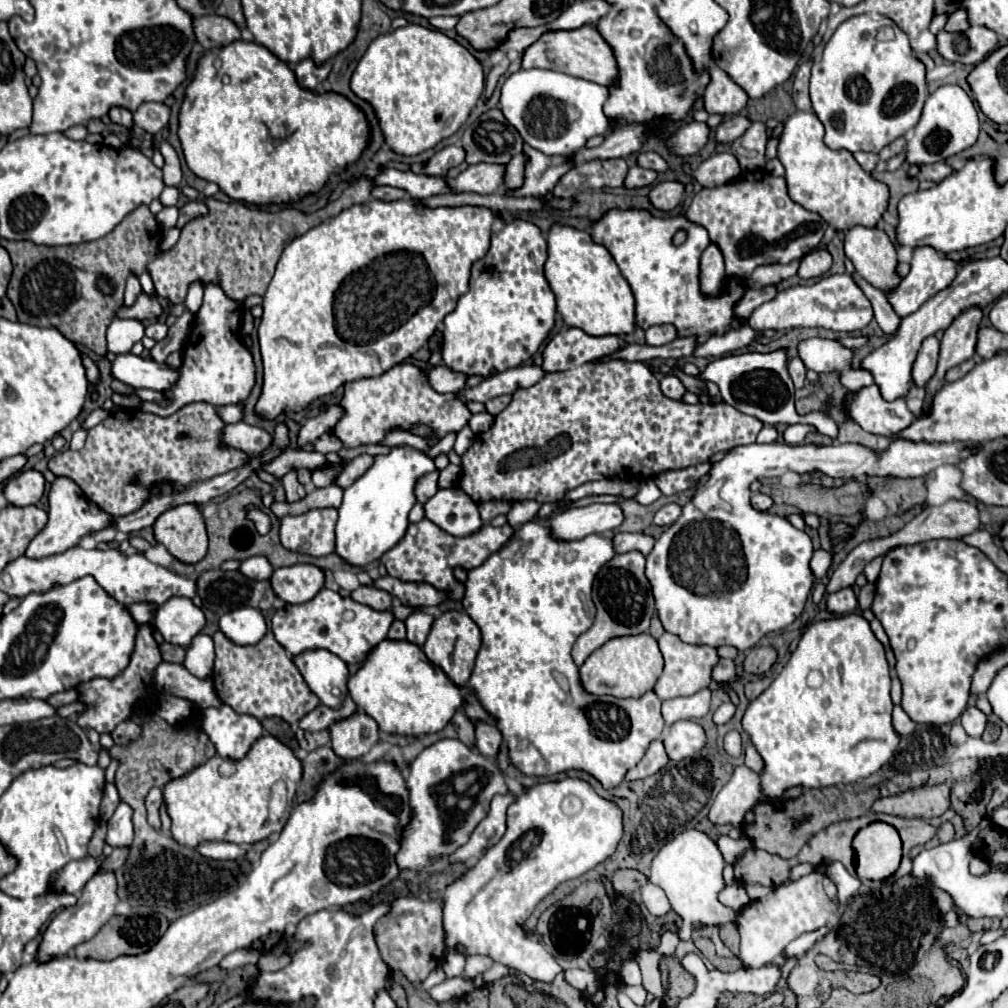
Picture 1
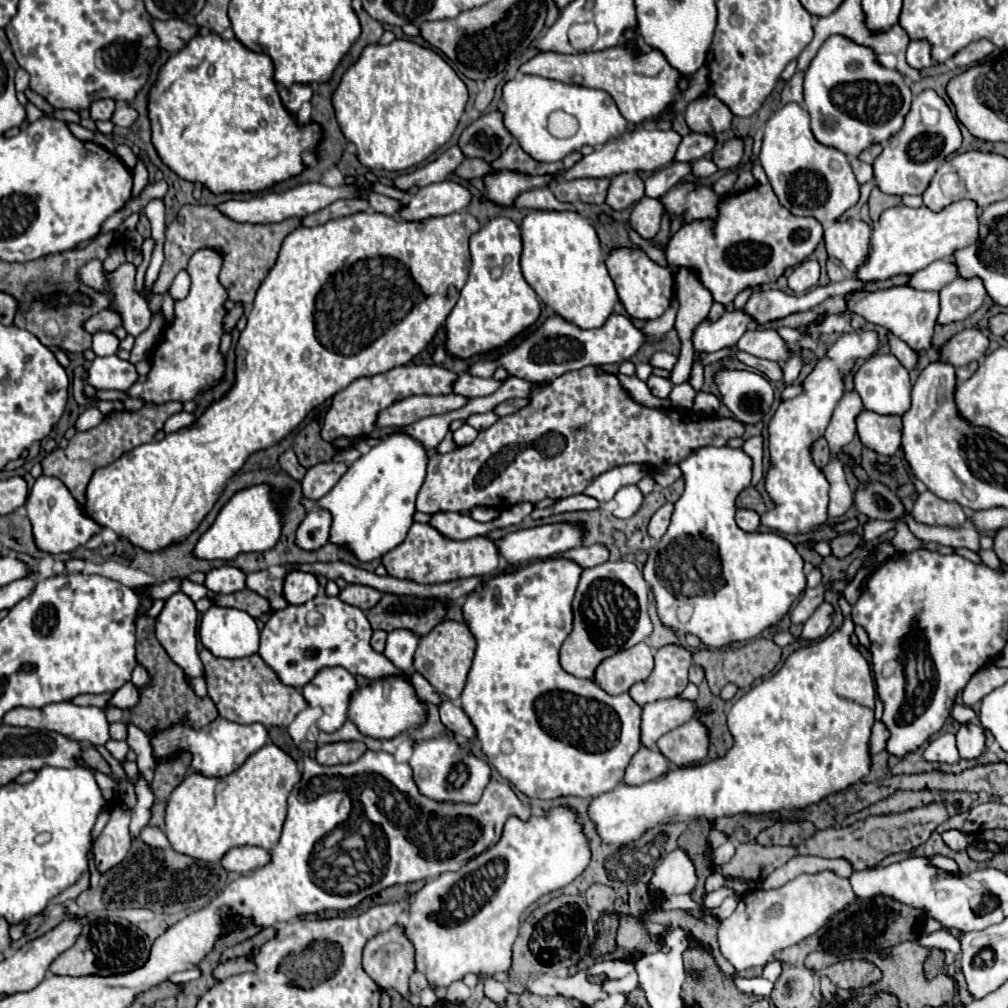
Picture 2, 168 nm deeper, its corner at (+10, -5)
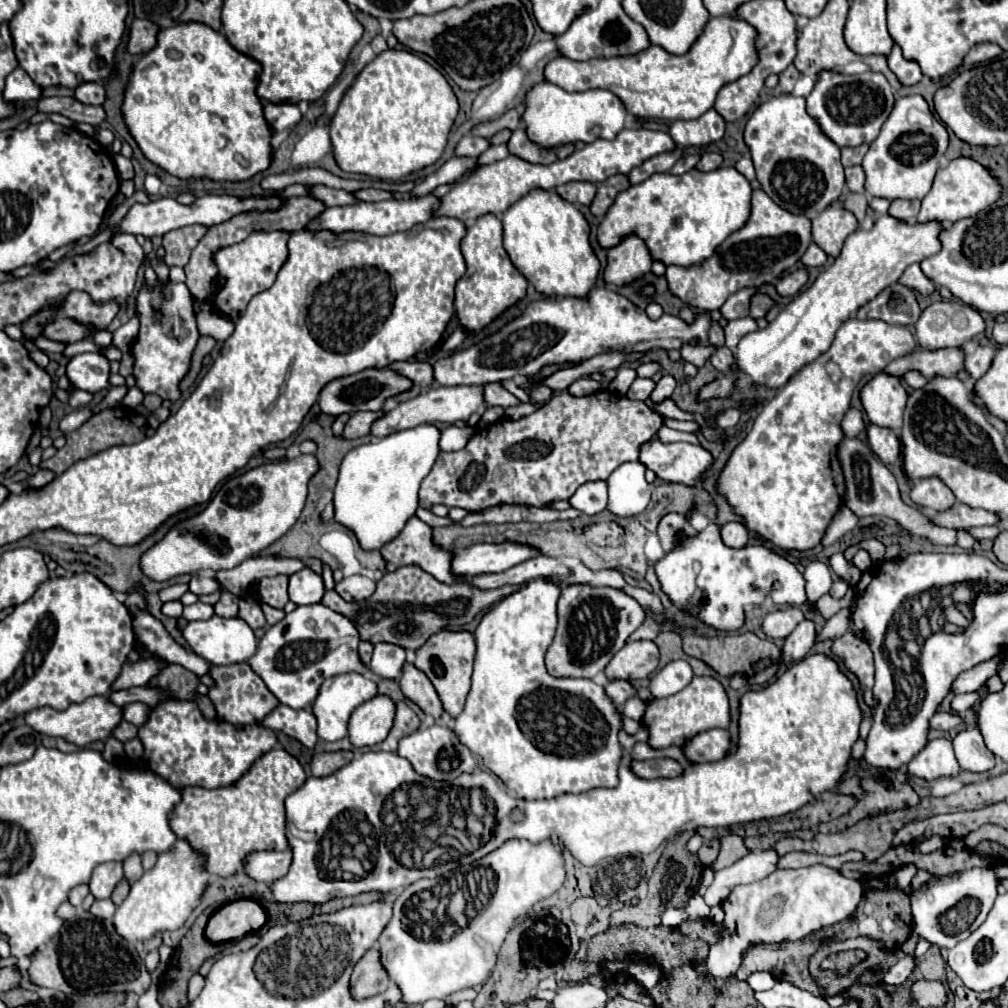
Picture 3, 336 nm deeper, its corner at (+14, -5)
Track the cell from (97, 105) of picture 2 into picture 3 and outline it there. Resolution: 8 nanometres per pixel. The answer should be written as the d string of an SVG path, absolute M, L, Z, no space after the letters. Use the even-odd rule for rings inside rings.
M85 82L75 90L75 98L83 104L89 104L89 106L101 106L105 102L105 90L101 84Z

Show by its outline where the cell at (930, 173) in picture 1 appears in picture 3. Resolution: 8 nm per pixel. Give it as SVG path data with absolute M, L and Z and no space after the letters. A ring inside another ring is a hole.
M961 156L961 158L951 160L951 164L947 168L937 170L933 188L921 200L921 210L919 210L917 220L919 222L929 222L929 220L957 222L961 218L973 216L973 214L985 210L985 206L991 206L993 202L997 202L1001 192L1003 192L1001 182L983 164L975 162L973 158Z

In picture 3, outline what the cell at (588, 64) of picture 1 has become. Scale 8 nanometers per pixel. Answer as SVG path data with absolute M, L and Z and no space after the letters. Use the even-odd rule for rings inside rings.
M719 16L711 18L699 36L699 40L693 44L693 48L683 56L673 56L665 52L661 46L649 46L637 54L629 56L613 56L613 58L593 58L587 62L573 62L569 58L557 56L545 66L545 80L551 84L557 84L559 88L567 92L583 92L589 88L605 88L611 90L625 106L625 110L637 118L661 118L661 120L693 120L699 118L703 112L707 112L721 86L727 82L737 80L739 76L747 74L757 64L757 52L753 46L755 30L747 22L741 22L733 16Z

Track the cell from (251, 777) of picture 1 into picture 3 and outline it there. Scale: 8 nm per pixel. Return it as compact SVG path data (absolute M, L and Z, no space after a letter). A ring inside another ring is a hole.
M283 748L259 756L253 766L231 786L207 790L189 786L181 790L181 802L169 814L169 826L177 838L187 840L203 860L203 868L217 876L243 870L243 860L255 850L285 850L285 798L305 782L301 764Z

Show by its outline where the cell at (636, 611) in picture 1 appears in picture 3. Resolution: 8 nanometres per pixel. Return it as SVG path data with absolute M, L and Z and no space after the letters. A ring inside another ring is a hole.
M569 584L561 592L557 610L559 626L555 640L547 650L545 664L549 674L567 678L595 678L627 644L627 638L645 622L641 604L623 590L609 586Z

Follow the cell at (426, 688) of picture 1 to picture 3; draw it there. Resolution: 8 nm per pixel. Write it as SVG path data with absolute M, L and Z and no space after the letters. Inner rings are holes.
M377 694L369 702L357 706L349 720L349 740L353 746L383 742L393 728L393 714L395 702L385 694Z

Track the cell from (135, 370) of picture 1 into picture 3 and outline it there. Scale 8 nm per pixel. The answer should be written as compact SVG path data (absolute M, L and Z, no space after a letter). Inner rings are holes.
M99 352L77 354L67 364L67 376L73 382L73 386L91 394L101 392L109 386L109 374L109 360Z

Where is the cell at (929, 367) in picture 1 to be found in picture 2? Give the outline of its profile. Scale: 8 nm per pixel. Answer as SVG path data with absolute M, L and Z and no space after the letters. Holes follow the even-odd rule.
M897 286L897 288L869 292L869 294L853 292L847 296L847 302L853 312L861 314L871 324L889 328L895 336L905 340L919 354L925 354L929 350L933 326L939 314L939 294L937 292L919 292L909 286Z

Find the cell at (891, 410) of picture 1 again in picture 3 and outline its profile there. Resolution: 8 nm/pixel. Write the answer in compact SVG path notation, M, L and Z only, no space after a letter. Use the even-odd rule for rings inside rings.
M867 424L867 442L873 448L873 452L881 458L881 462L885 464L893 464L901 458L899 436L891 428Z

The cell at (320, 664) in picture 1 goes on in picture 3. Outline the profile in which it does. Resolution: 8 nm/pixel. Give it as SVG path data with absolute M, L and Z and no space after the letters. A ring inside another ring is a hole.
M349 672L349 674L341 674L341 676L331 676L327 678L321 688L319 688L319 694L313 702L313 714L317 718L317 736L321 740L327 740L327 742L333 742L333 740L339 740L343 736L347 736L347 722L349 722L349 716L351 712L363 704L365 700L373 698L377 694L377 684L375 680L363 676L363 674L357 674L357 672Z

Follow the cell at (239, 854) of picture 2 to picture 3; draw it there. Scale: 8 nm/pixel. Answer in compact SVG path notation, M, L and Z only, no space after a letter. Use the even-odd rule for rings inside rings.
M265 850L265 852L251 852L245 858L245 868L243 872L261 882L275 882L277 878L283 878L289 870L291 854L289 850L275 852L275 850Z

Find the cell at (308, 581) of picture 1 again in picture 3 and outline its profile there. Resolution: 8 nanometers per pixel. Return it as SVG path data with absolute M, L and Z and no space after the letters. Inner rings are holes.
M309 568L289 576L289 600L295 604L317 604L325 594L323 580Z

